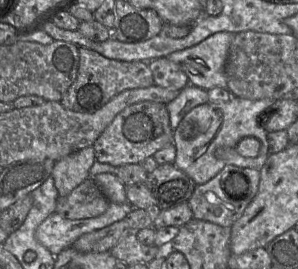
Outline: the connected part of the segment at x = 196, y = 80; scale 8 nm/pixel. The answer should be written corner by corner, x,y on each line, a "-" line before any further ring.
218,32
200,43
167,56
186,74
189,83
210,90
226,88
225,63
234,33

